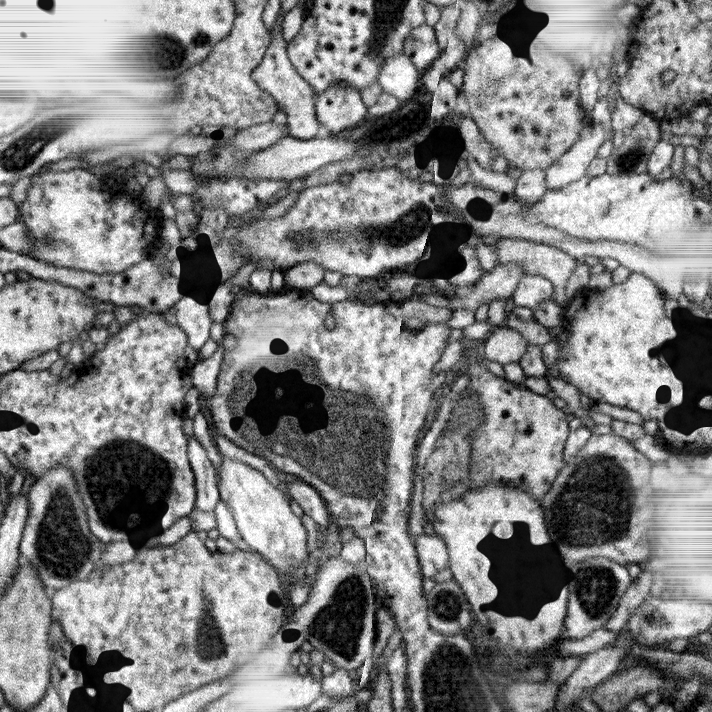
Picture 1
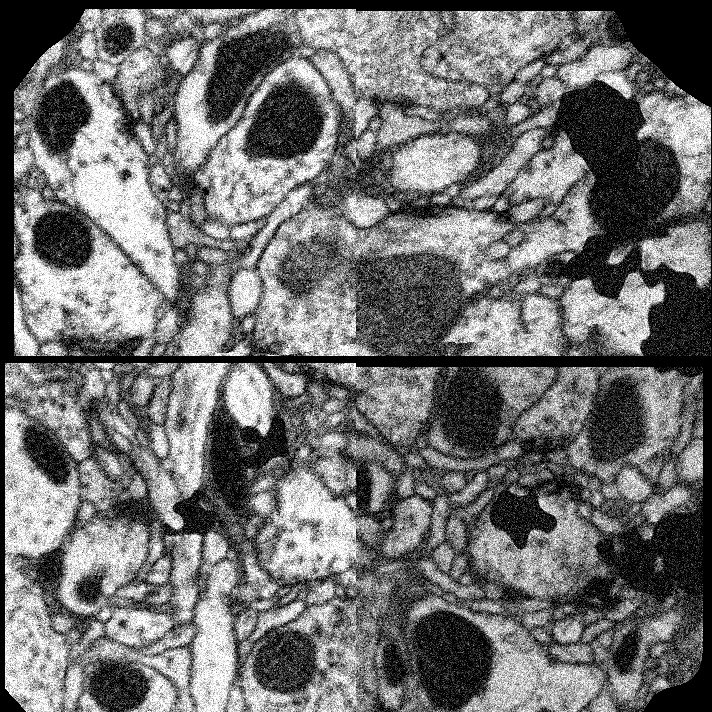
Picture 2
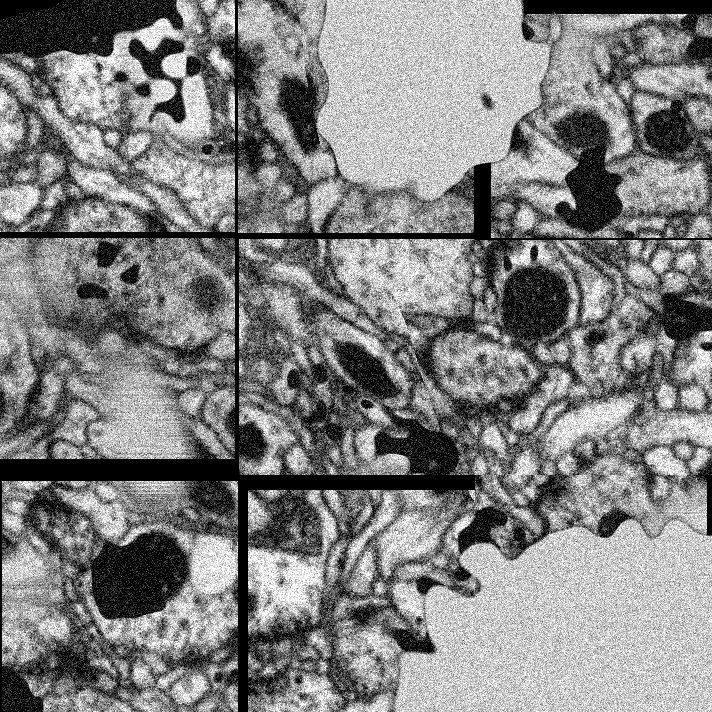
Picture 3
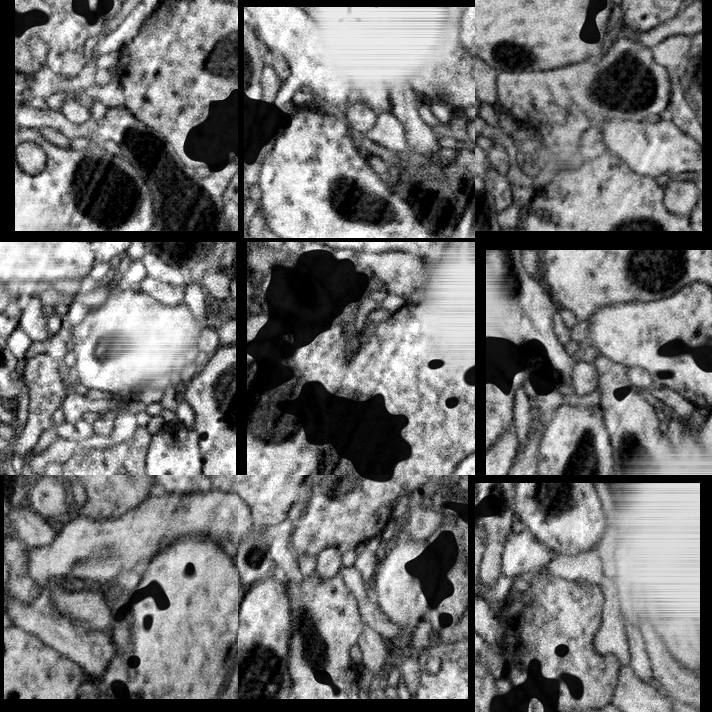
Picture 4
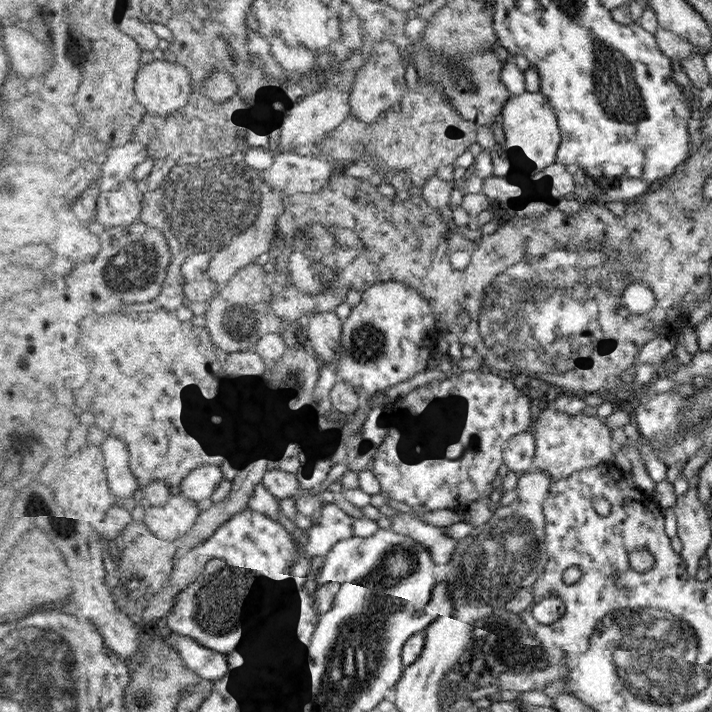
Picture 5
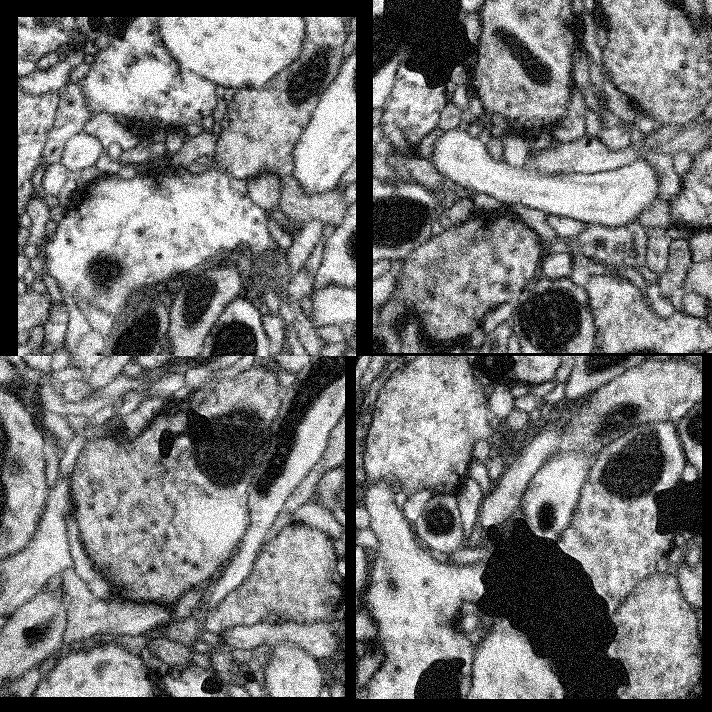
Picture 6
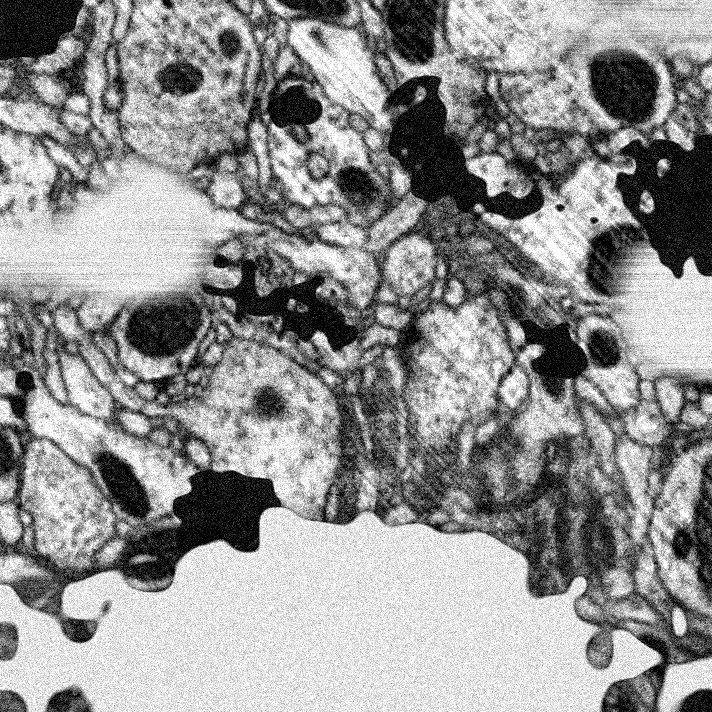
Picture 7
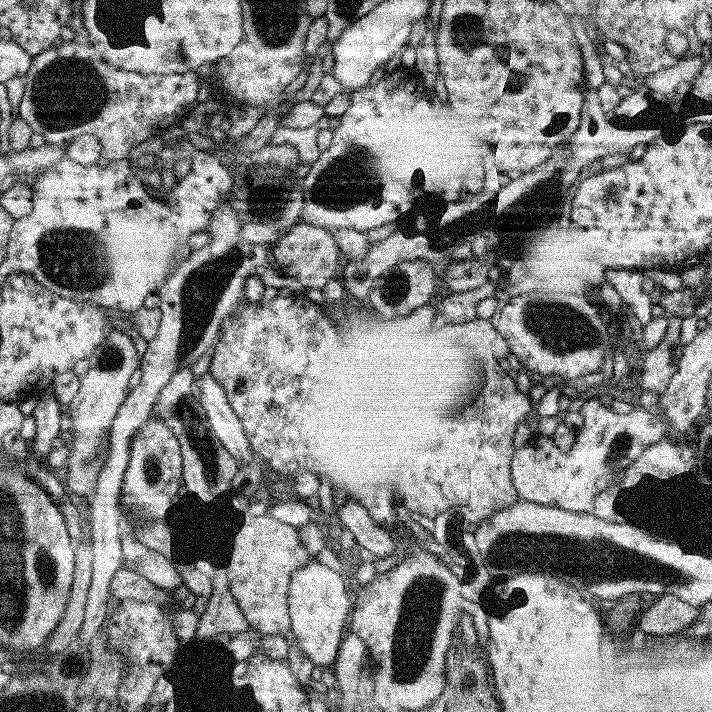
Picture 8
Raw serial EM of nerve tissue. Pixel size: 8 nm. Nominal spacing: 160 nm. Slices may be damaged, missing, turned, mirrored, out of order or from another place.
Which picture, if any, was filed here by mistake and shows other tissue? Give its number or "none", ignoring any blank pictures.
5

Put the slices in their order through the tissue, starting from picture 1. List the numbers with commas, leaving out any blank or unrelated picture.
1, 2, 4, 8, 7, 3, 6

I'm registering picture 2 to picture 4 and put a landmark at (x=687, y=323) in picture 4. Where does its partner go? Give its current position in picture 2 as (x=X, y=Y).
(x=86, y=183)

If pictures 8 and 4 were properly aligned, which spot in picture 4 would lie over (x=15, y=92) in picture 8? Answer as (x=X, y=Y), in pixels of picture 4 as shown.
(x=670, y=77)

